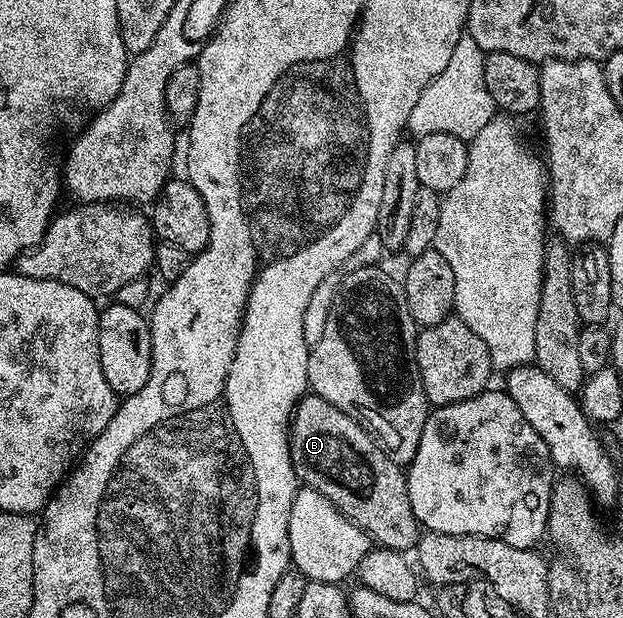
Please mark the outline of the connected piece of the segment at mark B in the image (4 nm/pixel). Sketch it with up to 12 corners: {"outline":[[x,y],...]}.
{"outline":[[322,396],[289,421],[298,481],[370,541],[408,553],[423,529],[406,473]]}

